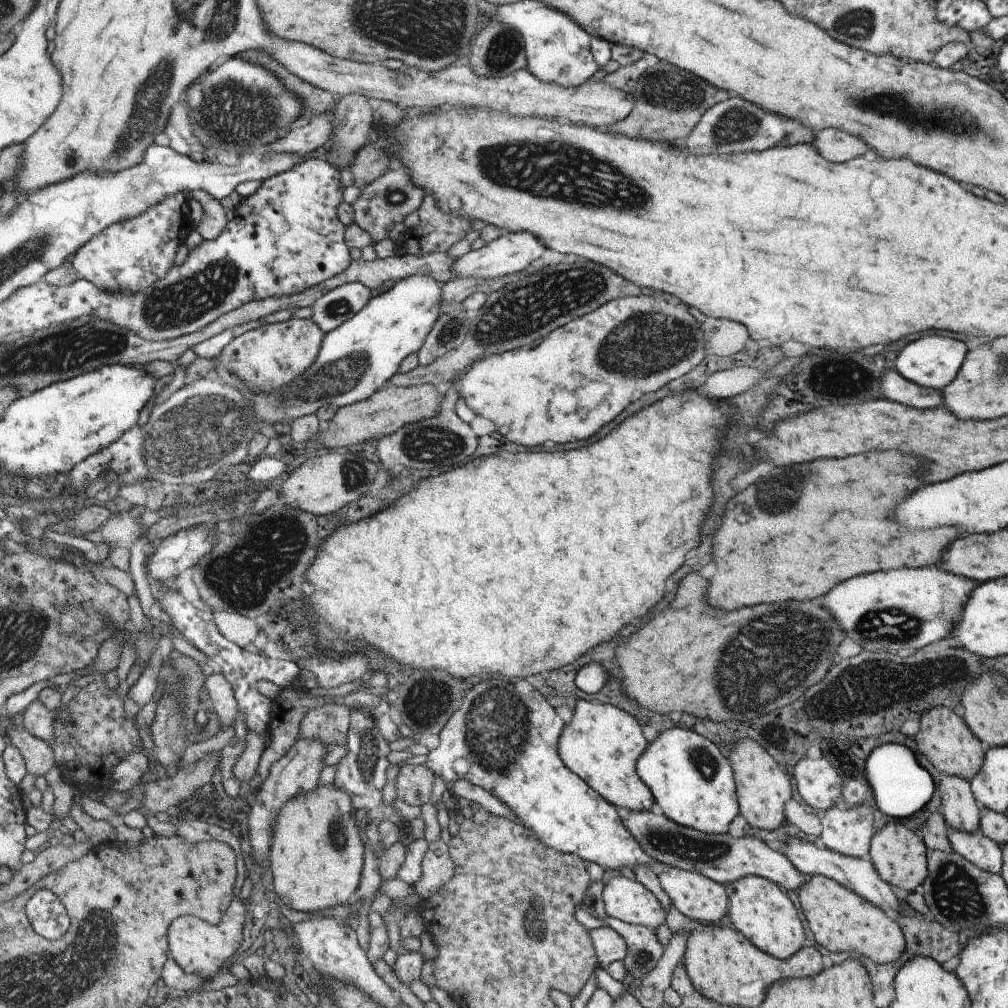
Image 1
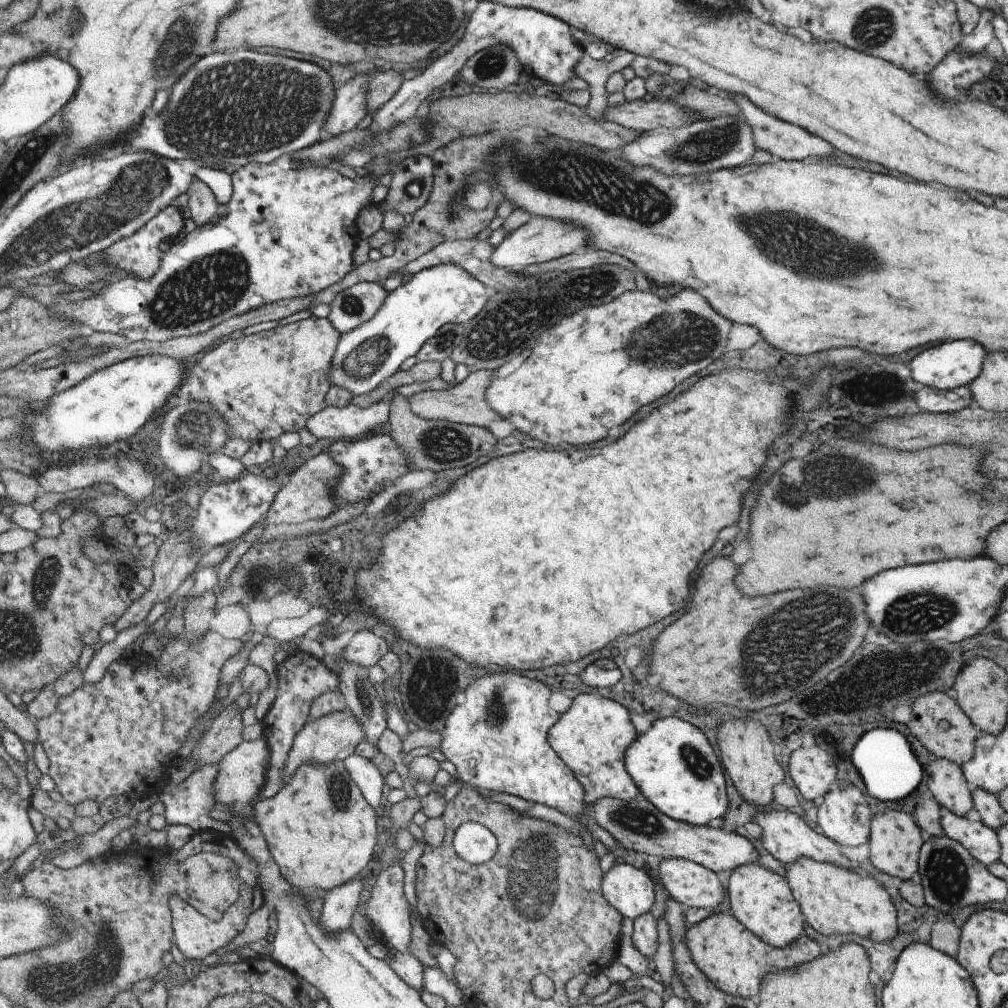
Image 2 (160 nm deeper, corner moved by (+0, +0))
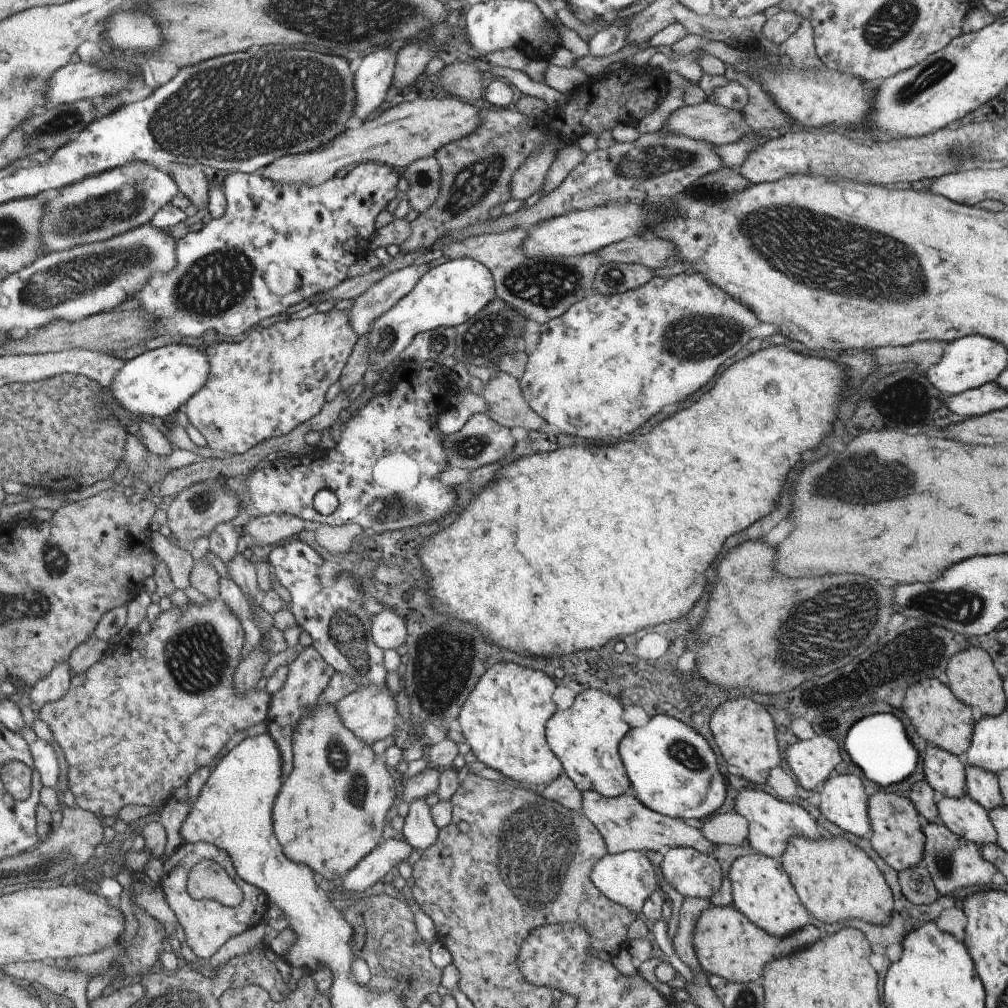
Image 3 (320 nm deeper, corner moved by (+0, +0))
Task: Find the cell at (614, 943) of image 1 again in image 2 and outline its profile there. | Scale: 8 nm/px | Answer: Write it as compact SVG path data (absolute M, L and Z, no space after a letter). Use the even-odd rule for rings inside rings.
M623 917L620 924L620 934L618 935L618 950L615 962L626 966L633 972L631 978L623 982L623 989L629 991L637 987L638 978L646 975L647 959L631 944L631 933L633 932L632 920Z

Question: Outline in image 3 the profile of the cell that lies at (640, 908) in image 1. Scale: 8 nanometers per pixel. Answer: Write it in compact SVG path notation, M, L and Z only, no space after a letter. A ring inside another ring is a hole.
M623 851L620 853L606 852L595 868L591 870L592 882L597 890L601 891L607 898L614 903L624 906L632 916L636 916L642 910L642 904L655 888L654 866L649 862L642 851Z

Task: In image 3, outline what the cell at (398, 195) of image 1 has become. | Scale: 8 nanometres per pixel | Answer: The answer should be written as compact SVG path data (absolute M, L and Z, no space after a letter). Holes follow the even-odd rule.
M437 157L416 160L403 176L409 182L407 198L413 210L422 214L437 204L442 189L442 166Z

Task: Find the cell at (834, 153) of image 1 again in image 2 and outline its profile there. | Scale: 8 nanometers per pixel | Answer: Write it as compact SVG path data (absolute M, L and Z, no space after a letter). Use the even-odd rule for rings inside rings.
M737 95L737 100L741 100L741 104L738 106L744 117L744 121L749 127L756 150L769 152L777 160L779 158L781 160L789 158L789 160L809 160L809 162L815 162L817 158L823 160L825 156L829 156L833 152L833 148L827 142L823 142L821 138L817 138L817 135L767 114L764 110L757 108L757 105L754 105L747 97Z

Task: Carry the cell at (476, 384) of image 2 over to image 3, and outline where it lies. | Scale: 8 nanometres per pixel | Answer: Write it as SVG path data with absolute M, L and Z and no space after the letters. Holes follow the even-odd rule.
M509 373L494 374L483 386L483 394L480 396L487 401L489 407L485 413L506 427L520 426L531 431L549 425L548 420L538 415L524 397L520 379Z

